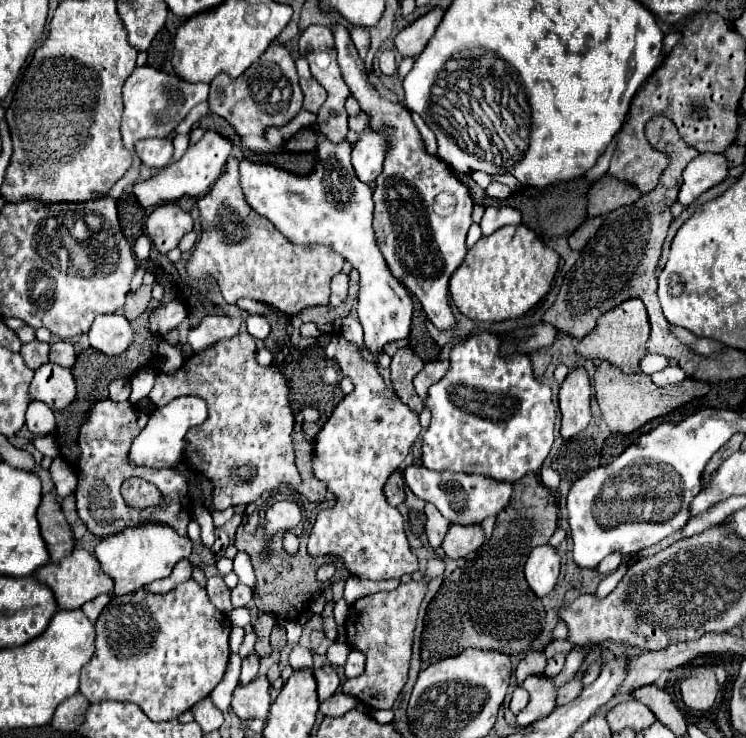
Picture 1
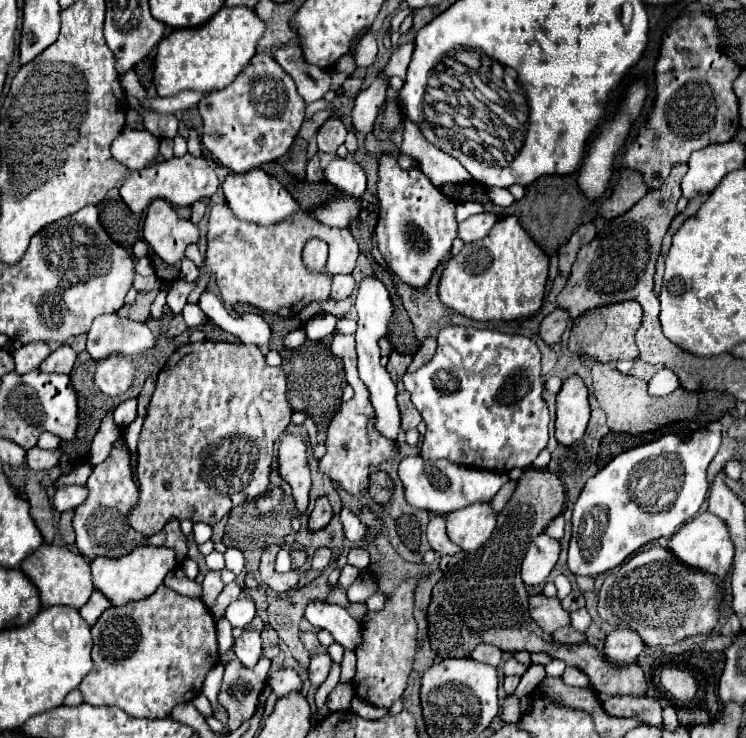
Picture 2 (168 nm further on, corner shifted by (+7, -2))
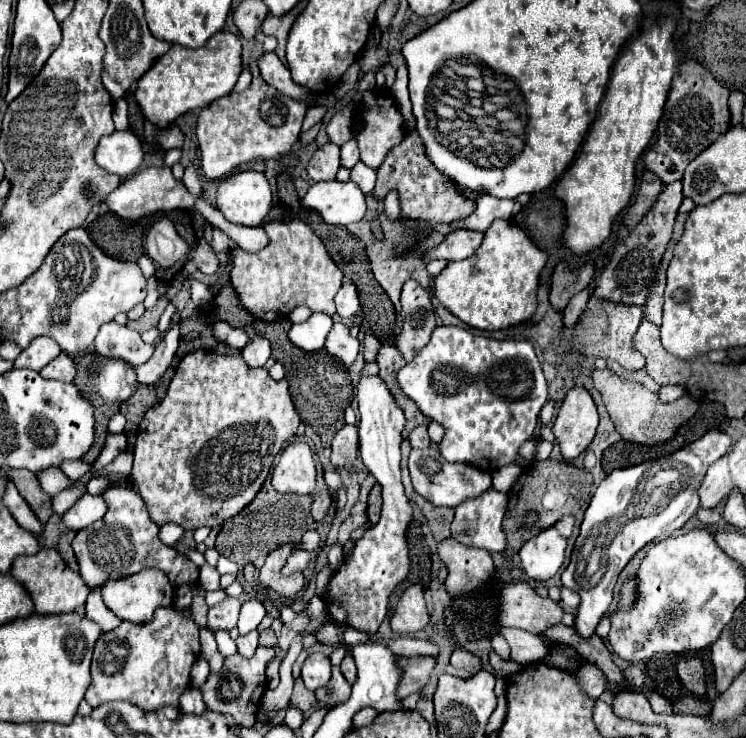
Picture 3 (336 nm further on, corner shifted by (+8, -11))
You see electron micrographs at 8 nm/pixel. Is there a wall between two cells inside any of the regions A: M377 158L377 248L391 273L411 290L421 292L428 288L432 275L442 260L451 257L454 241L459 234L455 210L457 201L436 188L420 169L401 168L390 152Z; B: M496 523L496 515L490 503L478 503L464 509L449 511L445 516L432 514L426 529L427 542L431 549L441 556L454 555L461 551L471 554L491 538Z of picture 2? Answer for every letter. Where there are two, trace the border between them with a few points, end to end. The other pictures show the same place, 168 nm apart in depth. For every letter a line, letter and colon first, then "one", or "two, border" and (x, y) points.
A: one
B: two, border (444, 516), (446, 535), (460, 551)

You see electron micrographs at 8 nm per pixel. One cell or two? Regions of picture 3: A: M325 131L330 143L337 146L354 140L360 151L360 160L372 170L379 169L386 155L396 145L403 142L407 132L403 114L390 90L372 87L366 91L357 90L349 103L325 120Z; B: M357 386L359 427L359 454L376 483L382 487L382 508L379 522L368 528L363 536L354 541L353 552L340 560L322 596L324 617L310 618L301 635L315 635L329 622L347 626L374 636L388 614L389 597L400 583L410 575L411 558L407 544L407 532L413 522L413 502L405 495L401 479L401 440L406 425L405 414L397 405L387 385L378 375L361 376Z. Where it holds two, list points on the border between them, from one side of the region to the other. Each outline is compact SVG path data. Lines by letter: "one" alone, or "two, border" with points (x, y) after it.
A: one
B: one

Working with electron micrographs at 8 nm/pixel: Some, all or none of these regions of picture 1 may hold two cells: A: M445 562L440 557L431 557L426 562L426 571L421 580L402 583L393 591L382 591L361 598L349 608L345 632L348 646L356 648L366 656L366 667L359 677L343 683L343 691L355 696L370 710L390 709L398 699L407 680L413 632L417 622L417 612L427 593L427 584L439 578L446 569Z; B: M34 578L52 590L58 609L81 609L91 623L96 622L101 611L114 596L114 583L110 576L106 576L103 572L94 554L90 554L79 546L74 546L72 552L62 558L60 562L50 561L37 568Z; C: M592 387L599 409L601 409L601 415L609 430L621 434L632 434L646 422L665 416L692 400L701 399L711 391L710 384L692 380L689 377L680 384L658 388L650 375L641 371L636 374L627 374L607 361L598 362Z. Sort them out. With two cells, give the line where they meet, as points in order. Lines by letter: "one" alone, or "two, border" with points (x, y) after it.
A: one
B: two, border (112, 593), (99, 594), (79, 608)
C: one

